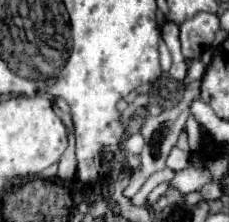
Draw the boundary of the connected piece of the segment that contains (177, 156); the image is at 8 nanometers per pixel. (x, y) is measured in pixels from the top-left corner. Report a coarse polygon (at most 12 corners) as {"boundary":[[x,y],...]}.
{"boundary":[[173,147],[167,167],[181,171],[191,165],[191,152]]}

